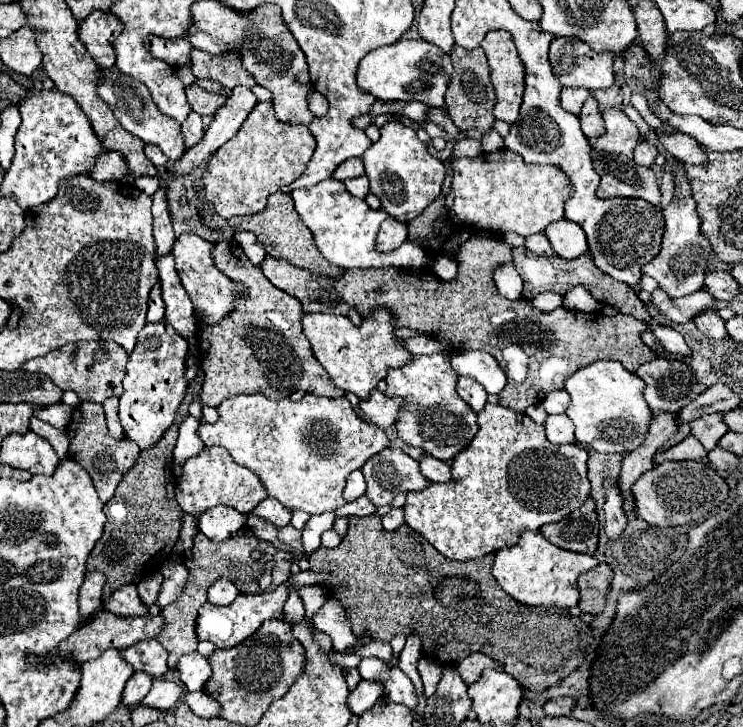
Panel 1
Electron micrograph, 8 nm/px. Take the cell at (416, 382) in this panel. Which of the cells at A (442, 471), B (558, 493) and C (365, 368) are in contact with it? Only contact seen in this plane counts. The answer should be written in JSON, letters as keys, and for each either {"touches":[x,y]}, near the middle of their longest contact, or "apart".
{"A":{"touches":[438,458]},"B":{"touches":[470,441]},"C":{"touches":[397,367]}}

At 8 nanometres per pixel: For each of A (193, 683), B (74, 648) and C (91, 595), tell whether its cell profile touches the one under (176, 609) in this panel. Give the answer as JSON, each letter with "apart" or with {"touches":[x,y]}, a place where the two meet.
{"A":{"touches":[183,656]},"B":{"touches":[163,626]},"C":"apart"}

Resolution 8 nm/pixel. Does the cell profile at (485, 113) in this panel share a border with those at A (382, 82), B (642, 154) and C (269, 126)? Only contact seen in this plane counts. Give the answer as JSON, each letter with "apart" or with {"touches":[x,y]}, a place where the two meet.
{"A":{"touches":[452,77]},"B":"apart","C":"apart"}

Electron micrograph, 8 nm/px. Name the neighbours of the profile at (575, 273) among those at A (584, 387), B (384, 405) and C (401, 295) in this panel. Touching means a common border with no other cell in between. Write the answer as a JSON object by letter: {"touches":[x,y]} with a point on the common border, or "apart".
{"A":"apart","B":"apart","C":{"touches":[633,316]}}

